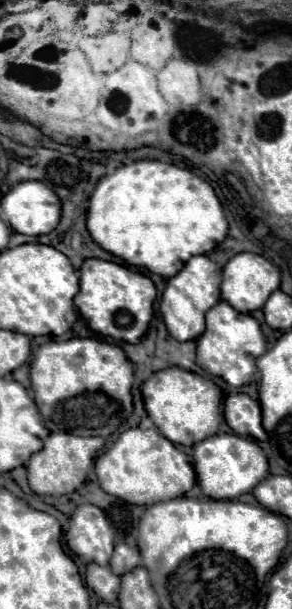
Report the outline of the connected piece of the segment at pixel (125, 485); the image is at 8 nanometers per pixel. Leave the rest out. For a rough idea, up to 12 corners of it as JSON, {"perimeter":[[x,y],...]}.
{"perimeter":[[155,428],[125,430],[97,458],[101,488],[129,504],[195,486],[189,456]]}

